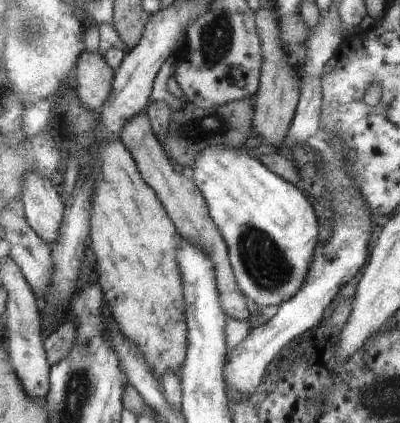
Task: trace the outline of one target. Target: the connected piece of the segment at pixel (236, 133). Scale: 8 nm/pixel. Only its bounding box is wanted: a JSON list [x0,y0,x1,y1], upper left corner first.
[160,98,254,172]

